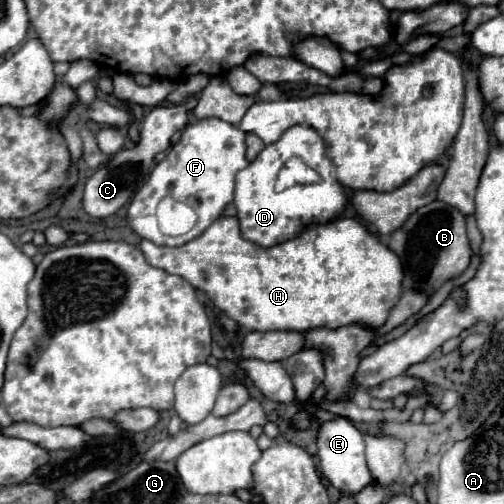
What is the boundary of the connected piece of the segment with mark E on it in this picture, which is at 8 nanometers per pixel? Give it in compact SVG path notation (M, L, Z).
M337 417L333 421L327 421L319 427L317 433L317 455L321 461L321 469L327 477L327 481L335 487L335 489L343 489L349 495L357 495L363 487L367 487L373 477L369 475L369 467L365 461L365 441L363 441L363 433L351 425L349 419L345 417Z

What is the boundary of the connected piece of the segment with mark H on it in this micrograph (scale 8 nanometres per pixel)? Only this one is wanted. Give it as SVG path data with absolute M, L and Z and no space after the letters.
M219 217L201 237L181 247L159 247L143 239L139 249L153 267L179 275L193 287L205 291L219 311L249 331L283 329L305 333L315 327L335 329L351 323L377 327L385 323L389 309L401 295L401 261L355 219L335 219L325 225L307 225L295 239L279 243L267 249L267 253L265 247L241 237L237 217Z

